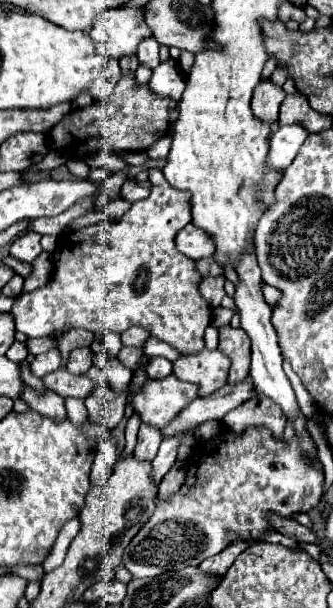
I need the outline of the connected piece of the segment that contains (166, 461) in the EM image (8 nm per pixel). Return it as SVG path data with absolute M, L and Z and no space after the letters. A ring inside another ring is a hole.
M180 434L178 438L168 438L160 444L160 450L158 450L158 456L152 460L152 472L150 472L150 478L154 484L160 484L164 474L172 468L172 464L176 462L176 456L178 456L178 444L180 444L180 438L184 434Z

